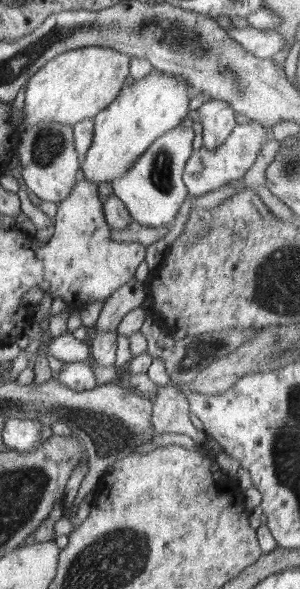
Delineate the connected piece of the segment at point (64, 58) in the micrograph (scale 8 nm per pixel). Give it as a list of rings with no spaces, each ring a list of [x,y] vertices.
[[[87,46],[75,51],[63,52],[46,62],[27,82],[25,90],[25,120],[23,128],[31,128],[39,123],[57,122],[73,128],[77,123],[94,117],[103,109],[109,107],[123,89],[125,79],[130,76],[132,57],[114,48]]]

